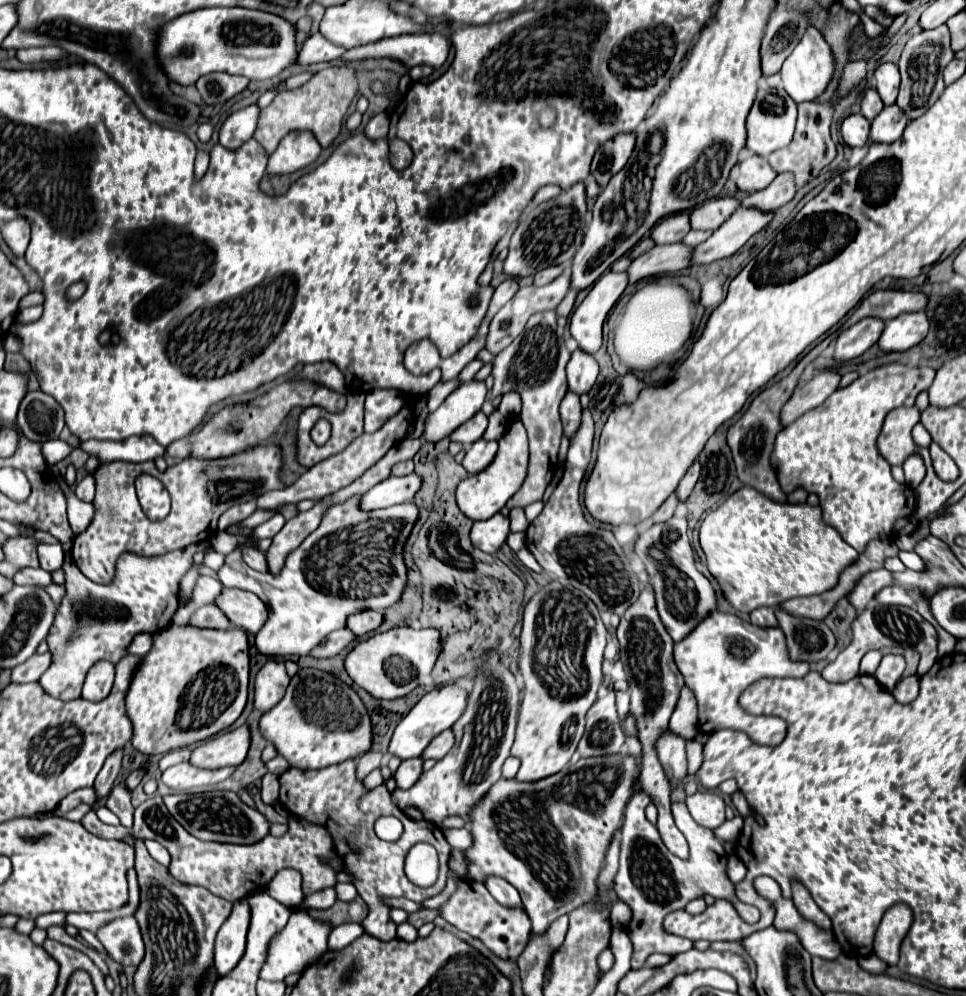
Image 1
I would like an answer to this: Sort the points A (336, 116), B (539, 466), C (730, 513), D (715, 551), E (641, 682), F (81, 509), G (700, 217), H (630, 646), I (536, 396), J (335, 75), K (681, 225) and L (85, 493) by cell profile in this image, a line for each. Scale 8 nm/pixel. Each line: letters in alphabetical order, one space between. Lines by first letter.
A J
B I
C D
E H
F
G
K
L

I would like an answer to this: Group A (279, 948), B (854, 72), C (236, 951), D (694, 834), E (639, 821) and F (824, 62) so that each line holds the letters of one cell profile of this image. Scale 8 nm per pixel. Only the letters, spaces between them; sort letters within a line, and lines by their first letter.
A
B
C
D E
F

